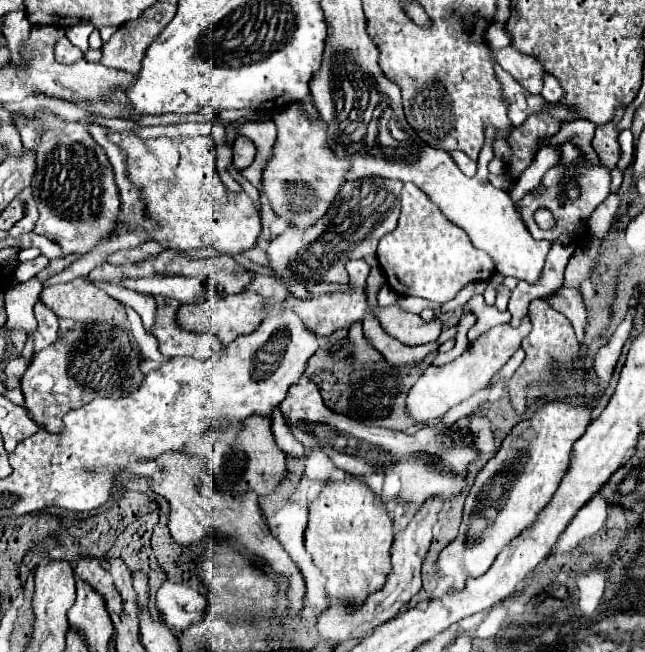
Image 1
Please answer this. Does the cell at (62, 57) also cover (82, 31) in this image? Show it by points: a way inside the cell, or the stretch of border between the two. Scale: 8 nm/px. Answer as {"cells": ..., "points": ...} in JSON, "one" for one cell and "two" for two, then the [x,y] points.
{"cells":"two","points":[[65,36],[70,40],[73,46],[76,46],[77,48],[80,48],[80,50],[85,52]]}

